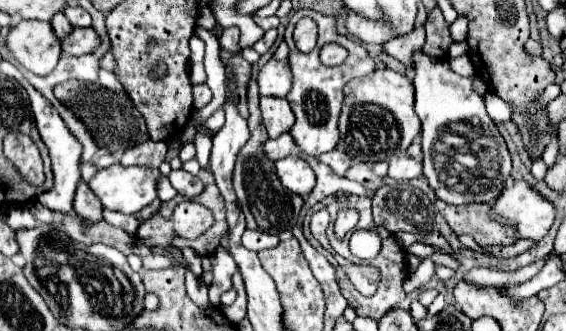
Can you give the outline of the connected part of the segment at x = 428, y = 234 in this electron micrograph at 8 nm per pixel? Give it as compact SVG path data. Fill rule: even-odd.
M410 183L382 185L372 197L372 215L374 215L374 225L388 229L392 235L406 231L406 233L412 233L420 243L428 243L432 247L442 249L444 253L452 253L448 241L438 233L432 201L428 199L428 195L422 189L412 187Z

